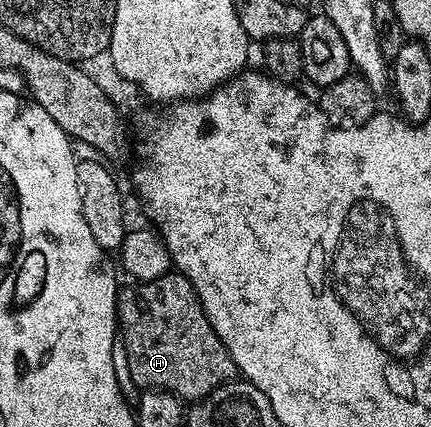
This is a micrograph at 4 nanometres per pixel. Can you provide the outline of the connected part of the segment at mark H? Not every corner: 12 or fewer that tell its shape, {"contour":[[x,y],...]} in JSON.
{"contour":[[195,288],[117,295],[127,373],[192,404],[238,377]]}

